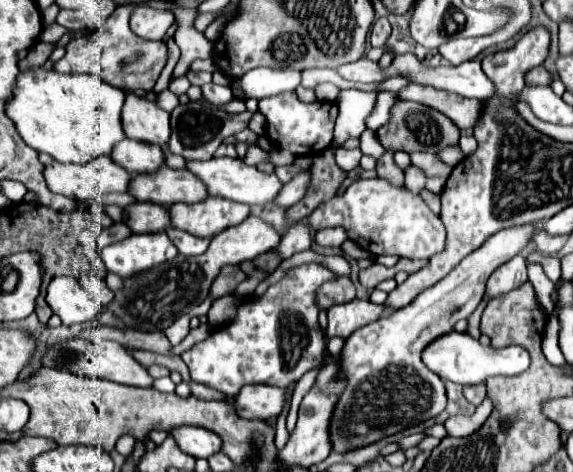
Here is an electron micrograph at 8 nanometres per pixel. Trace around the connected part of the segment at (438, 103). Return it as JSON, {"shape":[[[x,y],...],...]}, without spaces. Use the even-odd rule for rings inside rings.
{"shape":[[[405,86],[397,94],[399,100],[415,100],[425,106],[431,106],[445,114],[459,130],[473,128],[475,118],[479,118],[479,110],[483,108],[481,100],[469,100],[457,94],[447,94],[435,88],[425,86]]]}

